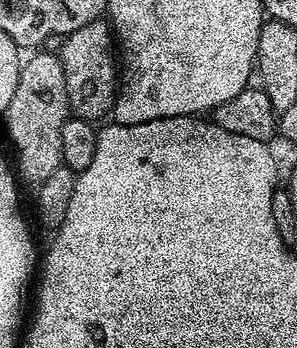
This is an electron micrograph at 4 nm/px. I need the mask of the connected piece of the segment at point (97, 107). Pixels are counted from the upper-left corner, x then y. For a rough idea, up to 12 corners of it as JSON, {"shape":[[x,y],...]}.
{"shape":[[102,19],[63,36],[70,113],[113,110],[116,45]]}

